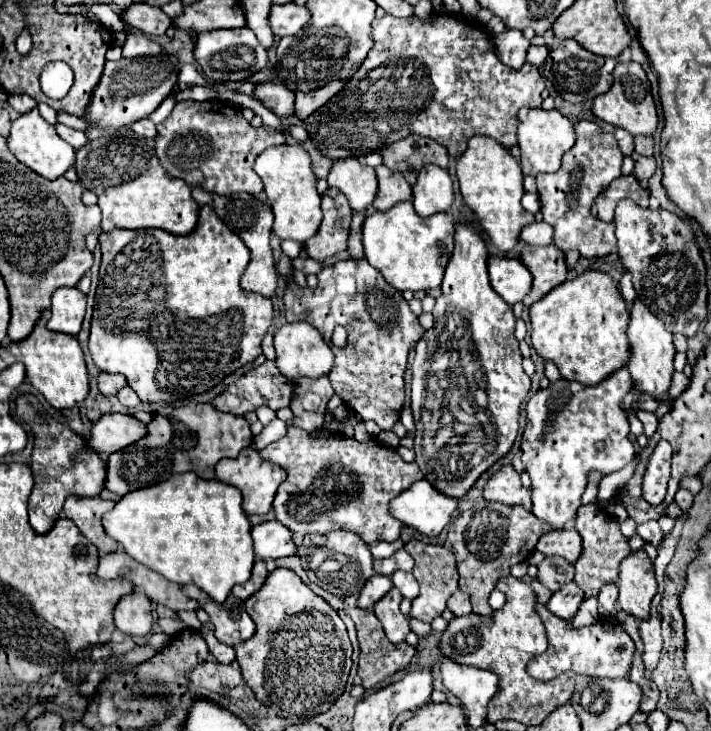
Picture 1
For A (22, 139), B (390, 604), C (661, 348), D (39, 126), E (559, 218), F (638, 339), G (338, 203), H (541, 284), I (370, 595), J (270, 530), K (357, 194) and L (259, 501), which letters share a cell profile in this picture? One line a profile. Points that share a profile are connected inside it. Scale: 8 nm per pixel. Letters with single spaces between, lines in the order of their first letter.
A D
B
C F
E
G
H
I
J
K
L

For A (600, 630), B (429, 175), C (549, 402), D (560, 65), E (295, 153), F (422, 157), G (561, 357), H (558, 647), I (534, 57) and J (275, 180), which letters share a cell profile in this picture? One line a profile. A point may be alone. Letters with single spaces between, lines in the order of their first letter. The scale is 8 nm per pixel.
A H
B
C
D
E J
F
G
I

